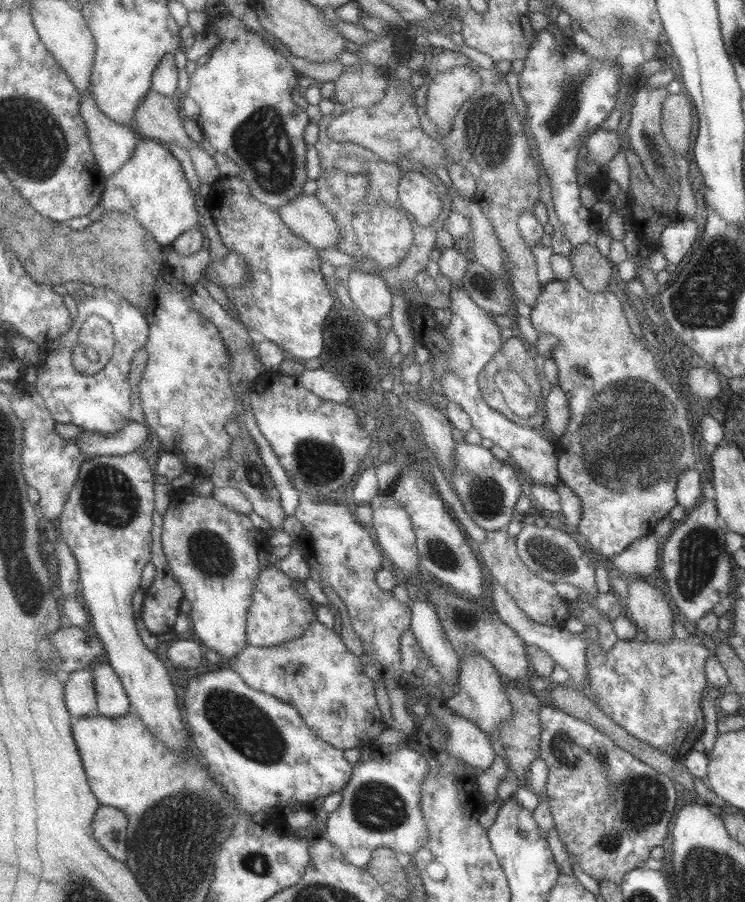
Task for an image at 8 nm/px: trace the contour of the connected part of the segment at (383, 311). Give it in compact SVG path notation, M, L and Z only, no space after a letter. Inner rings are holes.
M351 270L347 284L358 310L377 324L393 310L393 291L380 274Z

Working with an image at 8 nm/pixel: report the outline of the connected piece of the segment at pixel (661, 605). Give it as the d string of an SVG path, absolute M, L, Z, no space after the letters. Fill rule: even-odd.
M643 578L626 580L628 589L624 610L635 623L638 631L644 632L651 643L667 643L673 637L673 615L663 591L651 586Z

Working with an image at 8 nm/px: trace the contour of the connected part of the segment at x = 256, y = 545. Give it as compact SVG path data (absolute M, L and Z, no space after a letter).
M191 488L173 494L170 510L166 514L162 534L164 552L175 576L178 577L179 584L185 590L185 599L193 605L191 616L194 631L192 634L205 648L209 647L221 653L228 660L237 657L250 642L247 630L248 616L254 603L259 577L270 566L266 561L267 555L274 547L269 544L270 533L268 530L258 529L250 515L231 510L213 495L197 496Z

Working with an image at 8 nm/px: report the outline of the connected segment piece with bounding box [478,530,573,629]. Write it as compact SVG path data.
M505 530L488 531L478 550L485 567L499 584L503 584L509 590L521 610L524 610L534 621L563 629L565 622L572 617L572 603L557 594L550 580L527 567L517 550L517 536L509 536Z

